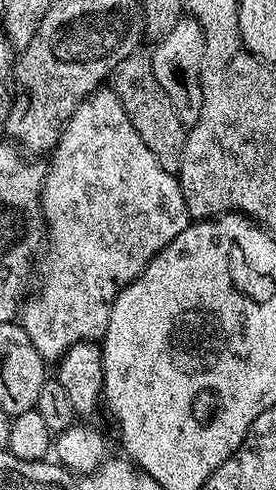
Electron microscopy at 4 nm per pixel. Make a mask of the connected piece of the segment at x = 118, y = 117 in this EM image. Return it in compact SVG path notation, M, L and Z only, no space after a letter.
M114 89L95 91L83 103L77 105L73 117L69 117L69 121L59 132L59 140L55 143L51 157L51 164L48 162L45 167L43 192L39 198L43 206L47 242L45 254L42 256L42 259L44 258L43 284L40 285L36 295L31 293L26 296L21 307L21 325L25 329L25 333L29 333L29 341L33 345L33 349L37 349L37 353L42 359L58 361L74 343L102 340L105 329L109 325L111 302L119 296L123 287L128 287L143 272L145 265L149 265L149 261L154 255L161 253L161 249L165 249L165 245L169 245L173 241L173 237L177 237L177 233L181 233L189 226L189 216L178 178L169 174L165 169L161 169L161 165L157 165L157 157L153 157L153 153L149 153L149 145L145 145L145 141L141 141L140 135L137 134L137 129L133 129L133 121L129 121Z

